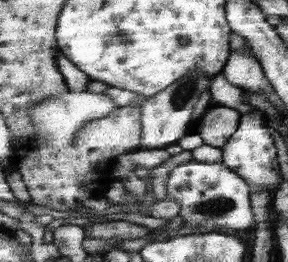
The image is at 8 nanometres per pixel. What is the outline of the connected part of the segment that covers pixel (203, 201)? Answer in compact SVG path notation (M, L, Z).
M195 160L176 166L166 179L166 193L172 194L182 209L178 216L184 218L182 232L223 232L255 228L250 182L223 163L199 163Z

